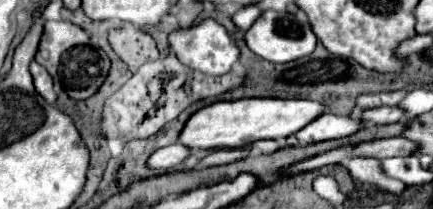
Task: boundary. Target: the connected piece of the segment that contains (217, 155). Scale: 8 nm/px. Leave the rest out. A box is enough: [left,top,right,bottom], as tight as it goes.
[199,148,247,168]

